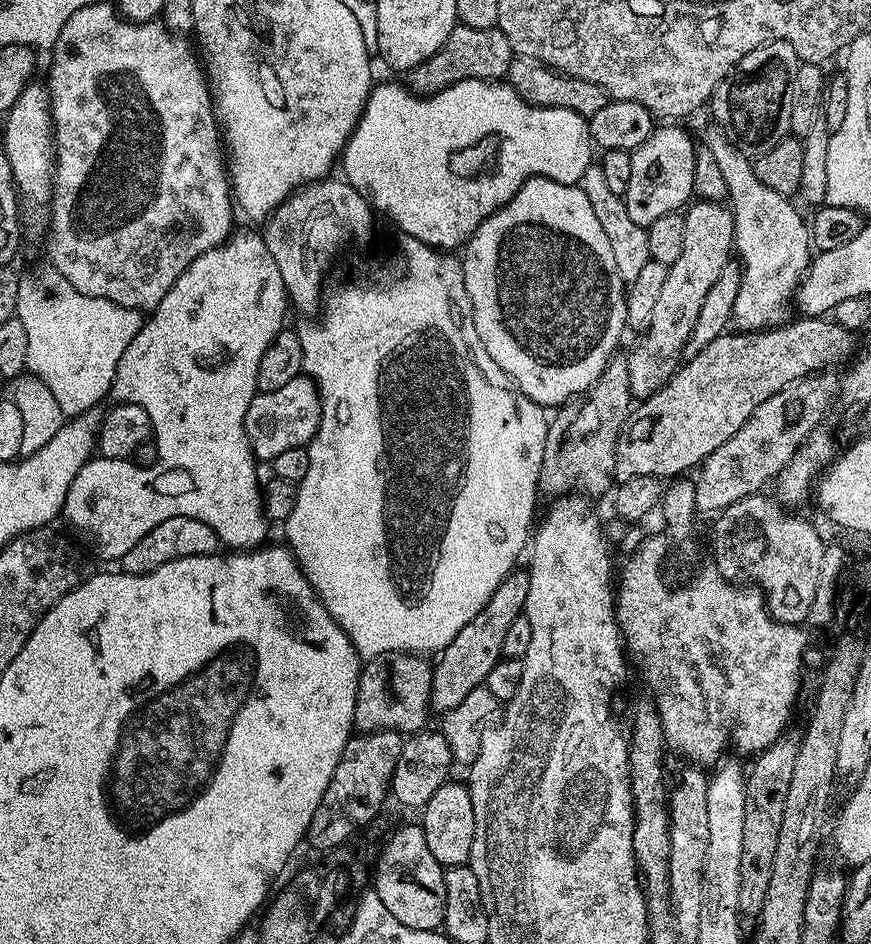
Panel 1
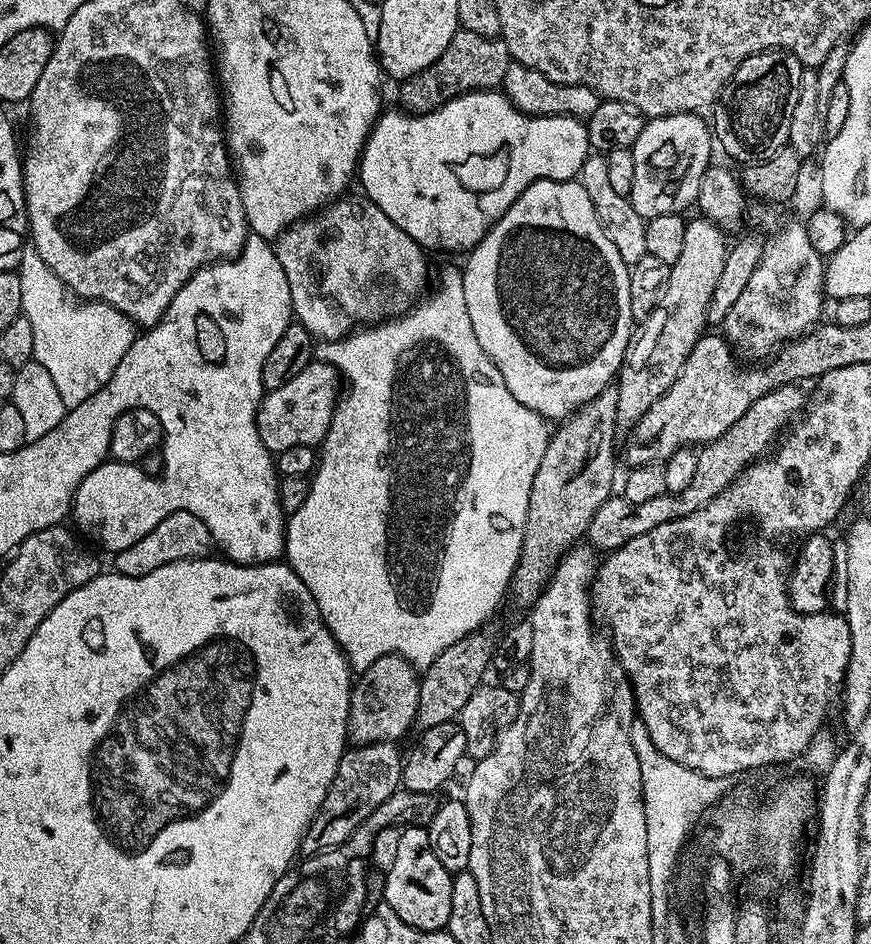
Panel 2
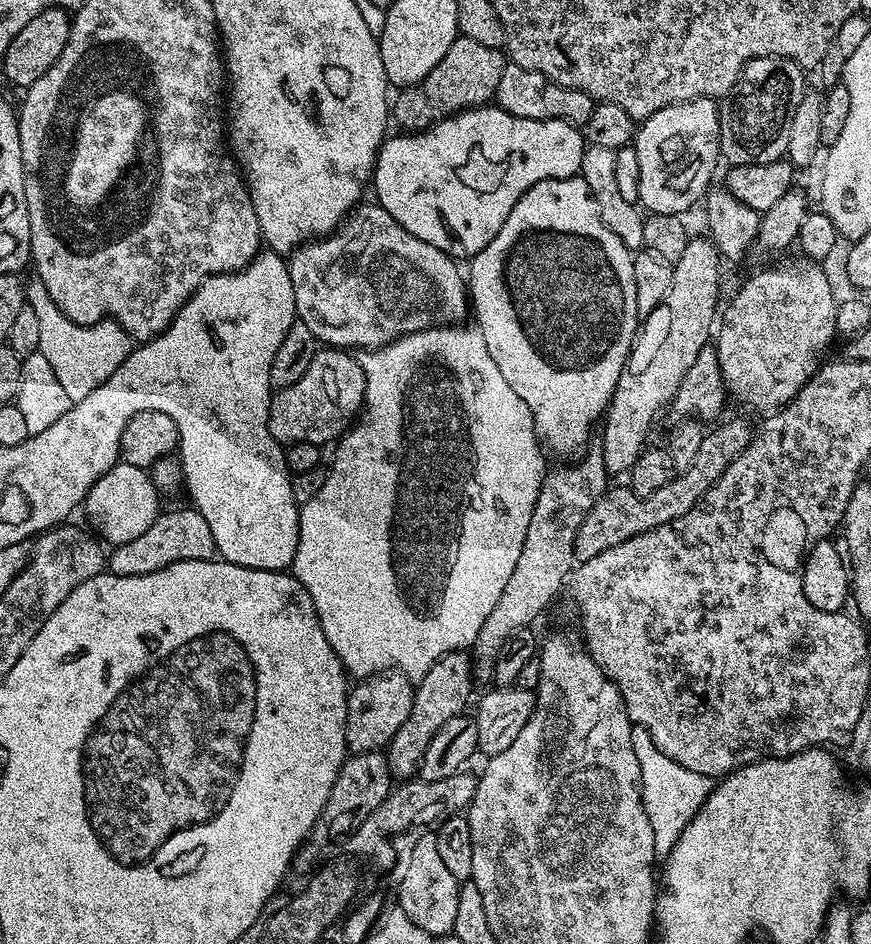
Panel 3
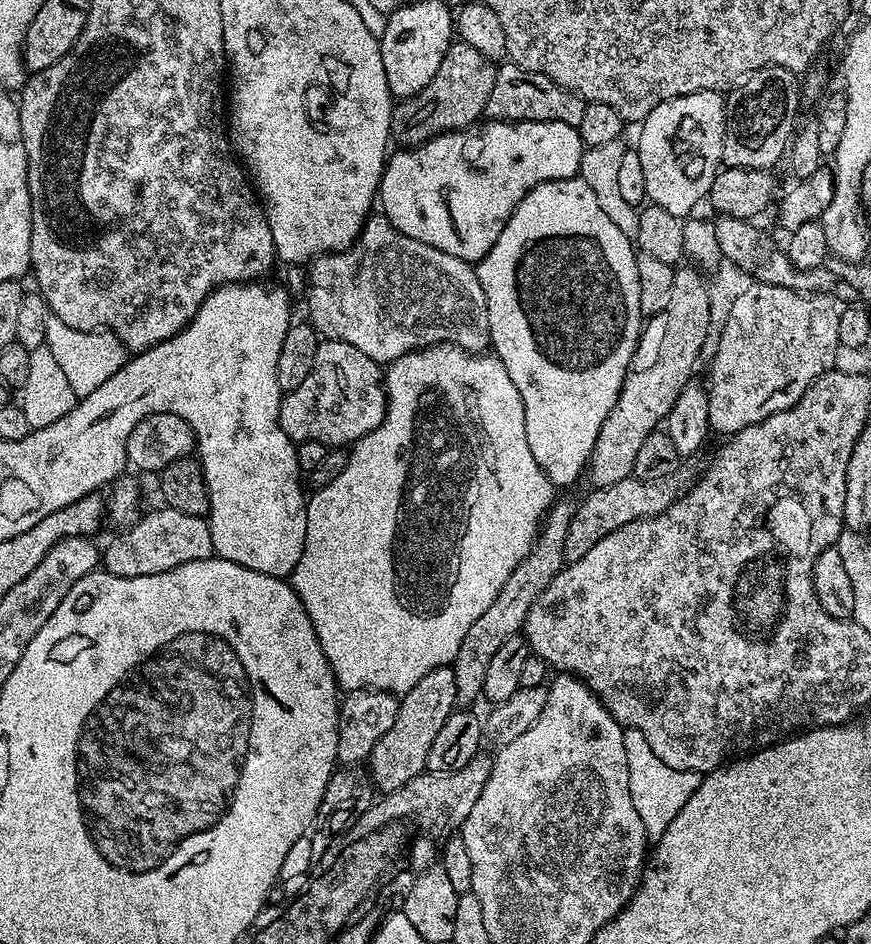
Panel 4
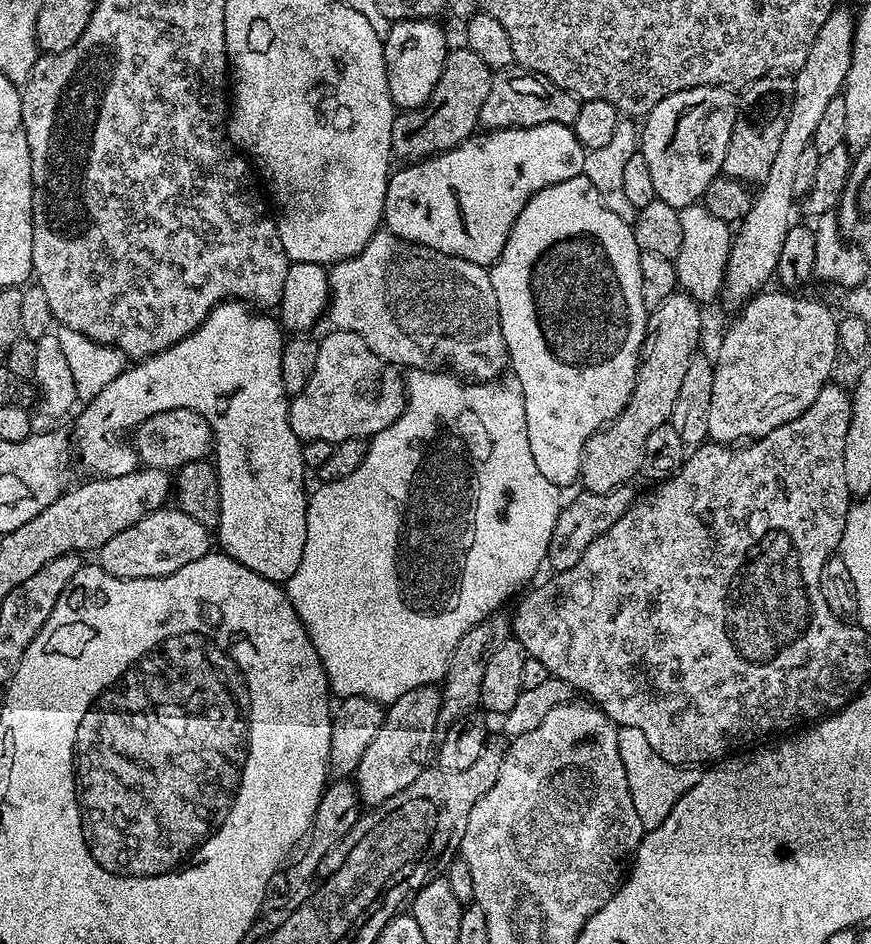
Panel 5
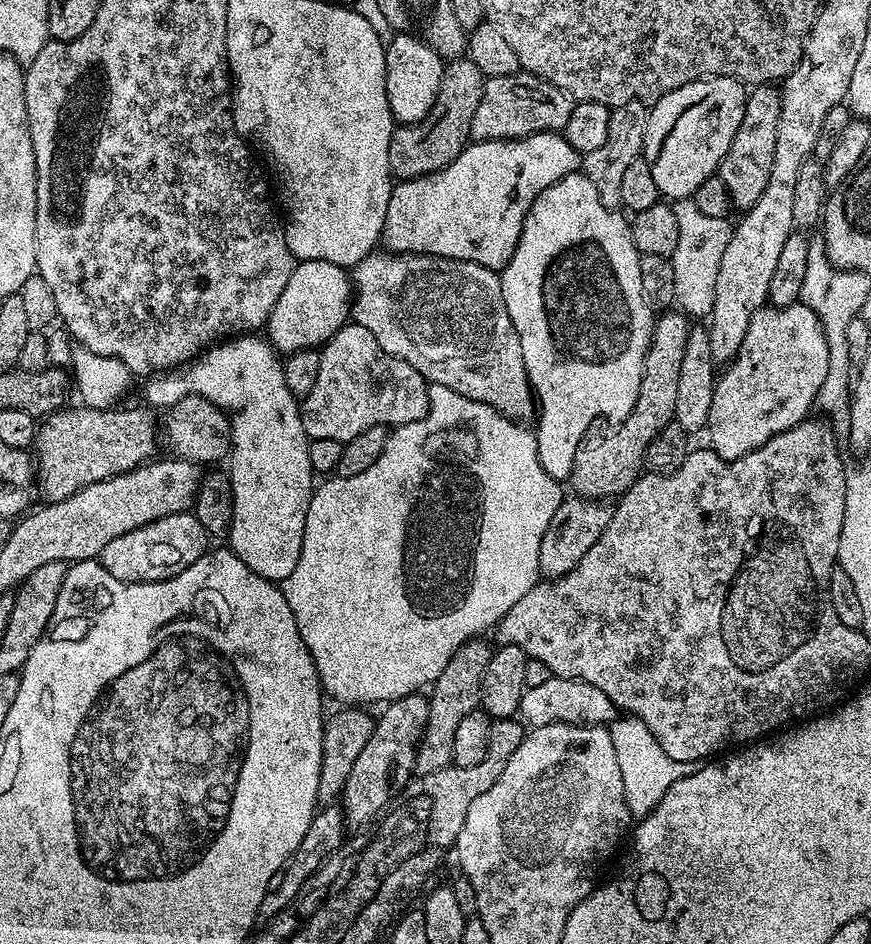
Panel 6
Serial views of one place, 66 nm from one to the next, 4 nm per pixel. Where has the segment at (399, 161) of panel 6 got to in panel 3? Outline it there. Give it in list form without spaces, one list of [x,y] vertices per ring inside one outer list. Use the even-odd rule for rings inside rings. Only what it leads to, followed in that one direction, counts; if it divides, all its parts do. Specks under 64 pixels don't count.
[[[457,35],[456,41],[446,50],[442,62],[422,78],[414,86],[403,89],[400,96],[391,101],[390,116],[397,129],[405,133],[422,132],[432,127],[438,120],[457,116],[468,108],[478,108],[487,105],[495,97],[498,82],[502,78],[502,70],[506,56],[501,49],[482,46],[474,42],[474,38]]]

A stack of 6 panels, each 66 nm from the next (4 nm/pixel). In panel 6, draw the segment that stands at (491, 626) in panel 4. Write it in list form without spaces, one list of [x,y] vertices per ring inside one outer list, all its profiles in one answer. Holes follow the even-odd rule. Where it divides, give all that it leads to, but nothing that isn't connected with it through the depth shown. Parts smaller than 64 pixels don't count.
[[[477,638],[464,643],[454,653],[452,660],[446,662],[446,670],[442,670],[442,674],[438,674],[436,683],[431,685],[428,696],[430,714],[420,739],[420,745],[416,747],[415,771],[417,773],[433,772],[452,764],[454,734],[458,730],[458,722],[462,722],[462,718],[466,718],[466,714],[480,708],[482,674],[494,651],[493,645],[491,643],[488,645],[486,641],[487,639]]]

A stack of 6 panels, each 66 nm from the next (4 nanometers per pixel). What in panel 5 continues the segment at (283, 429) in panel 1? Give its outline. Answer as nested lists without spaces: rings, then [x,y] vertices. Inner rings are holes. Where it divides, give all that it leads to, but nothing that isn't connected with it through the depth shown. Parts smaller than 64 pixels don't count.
[[[339,330],[329,333],[325,340],[319,341],[317,362],[306,388],[291,397],[290,428],[302,442],[321,440],[333,445],[377,436],[402,414],[405,377],[397,365],[378,358],[358,334]]]

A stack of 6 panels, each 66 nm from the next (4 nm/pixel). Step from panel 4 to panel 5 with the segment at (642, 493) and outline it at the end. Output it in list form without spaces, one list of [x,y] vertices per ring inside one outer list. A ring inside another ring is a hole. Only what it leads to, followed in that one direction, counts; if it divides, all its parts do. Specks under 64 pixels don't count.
[[[627,483],[605,492],[580,490],[580,493],[569,504],[567,501],[561,507],[558,522],[554,522],[554,534],[550,534],[546,561],[547,567],[552,567],[553,573],[570,570],[570,566],[574,566],[574,562],[578,562],[582,558],[582,554],[586,554],[586,546],[590,546],[590,542],[594,542],[599,536],[606,534],[606,530],[610,530],[610,526],[614,526],[614,522],[618,522],[618,518],[622,518],[622,514],[626,514],[626,510],[634,503],[632,487],[631,483]]]

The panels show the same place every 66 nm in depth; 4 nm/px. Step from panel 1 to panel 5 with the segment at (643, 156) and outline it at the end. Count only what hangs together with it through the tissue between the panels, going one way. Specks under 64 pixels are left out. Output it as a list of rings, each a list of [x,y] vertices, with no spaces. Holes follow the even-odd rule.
[[[711,84],[709,88],[687,88],[681,92],[670,94],[666,98],[662,98],[662,102],[658,102],[658,106],[654,106],[652,111],[648,113],[642,124],[642,151],[646,158],[646,166],[650,166],[650,179],[654,182],[654,190],[656,191],[656,199],[666,202],[675,208],[690,207],[691,204],[697,203],[703,197],[706,186],[710,186],[712,179],[721,175],[724,167],[724,159],[726,158],[726,146],[730,146],[730,134],[734,130],[734,122],[736,121],[736,102],[737,97],[732,96],[733,89],[728,86]]]

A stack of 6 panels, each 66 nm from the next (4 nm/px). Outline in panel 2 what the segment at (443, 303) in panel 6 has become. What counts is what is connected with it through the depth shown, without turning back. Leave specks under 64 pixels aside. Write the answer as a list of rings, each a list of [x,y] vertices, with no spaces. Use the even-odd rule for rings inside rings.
[[[352,195],[333,200],[319,214],[297,220],[274,241],[276,257],[282,262],[286,283],[290,286],[293,317],[311,337],[321,341],[341,340],[357,325],[379,324],[407,312],[417,298],[425,295],[424,287],[428,284],[425,249],[414,242],[406,230],[394,226],[373,200]]]

